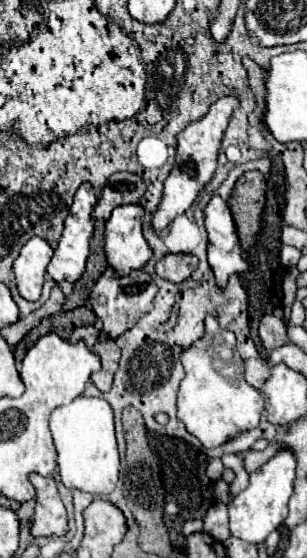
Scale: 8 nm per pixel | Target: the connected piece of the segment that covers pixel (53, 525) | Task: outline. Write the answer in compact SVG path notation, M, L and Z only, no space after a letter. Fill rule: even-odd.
M38 473L30 475L30 481L36 489L36 513L32 519L32 535L66 535L68 533L68 517L64 503L58 495L54 477L42 477Z

